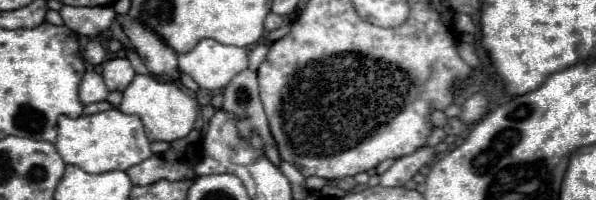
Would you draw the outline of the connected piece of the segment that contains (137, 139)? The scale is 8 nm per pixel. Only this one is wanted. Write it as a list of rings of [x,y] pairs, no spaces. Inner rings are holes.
[[[118,109],[94,113],[94,115],[80,115],[80,117],[66,117],[58,119],[58,137],[56,137],[56,151],[68,165],[76,165],[86,173],[106,173],[106,171],[126,171],[152,155],[150,143],[146,139],[144,127],[140,117],[124,115]]]

